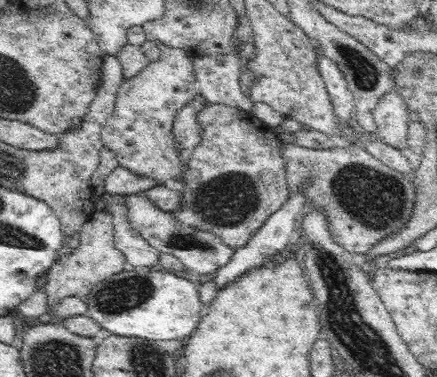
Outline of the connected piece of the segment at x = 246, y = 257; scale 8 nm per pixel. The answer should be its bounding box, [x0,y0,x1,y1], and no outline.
[213,193,303,285]

